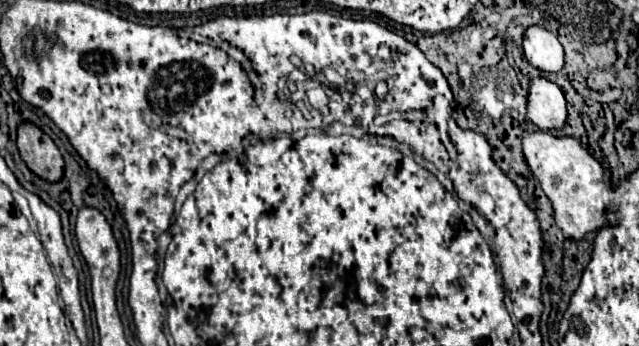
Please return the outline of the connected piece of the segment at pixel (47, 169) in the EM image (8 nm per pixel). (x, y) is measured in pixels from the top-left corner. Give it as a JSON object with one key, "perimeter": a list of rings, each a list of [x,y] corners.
{"perimeter":[[[24,123],[18,129],[18,151],[22,161],[28,165],[28,169],[38,175],[40,179],[46,179],[50,183],[56,183],[64,175],[64,159],[54,145],[54,141],[44,135],[36,125]]]}

